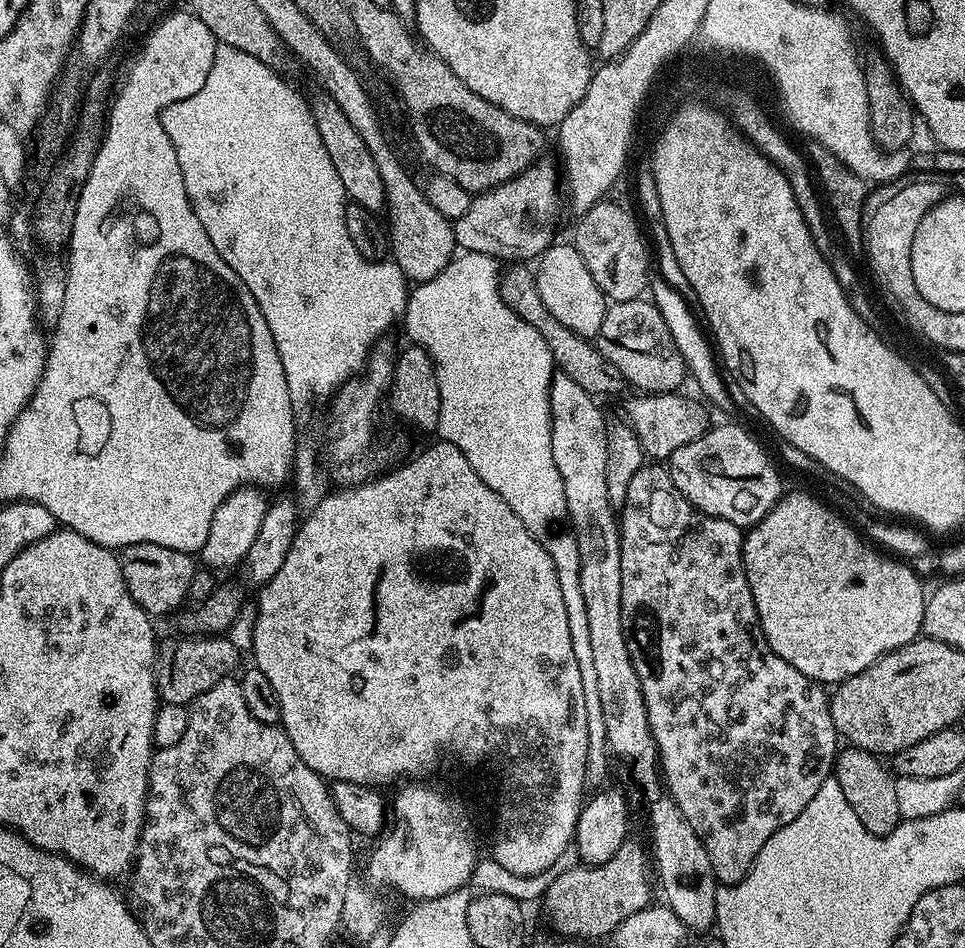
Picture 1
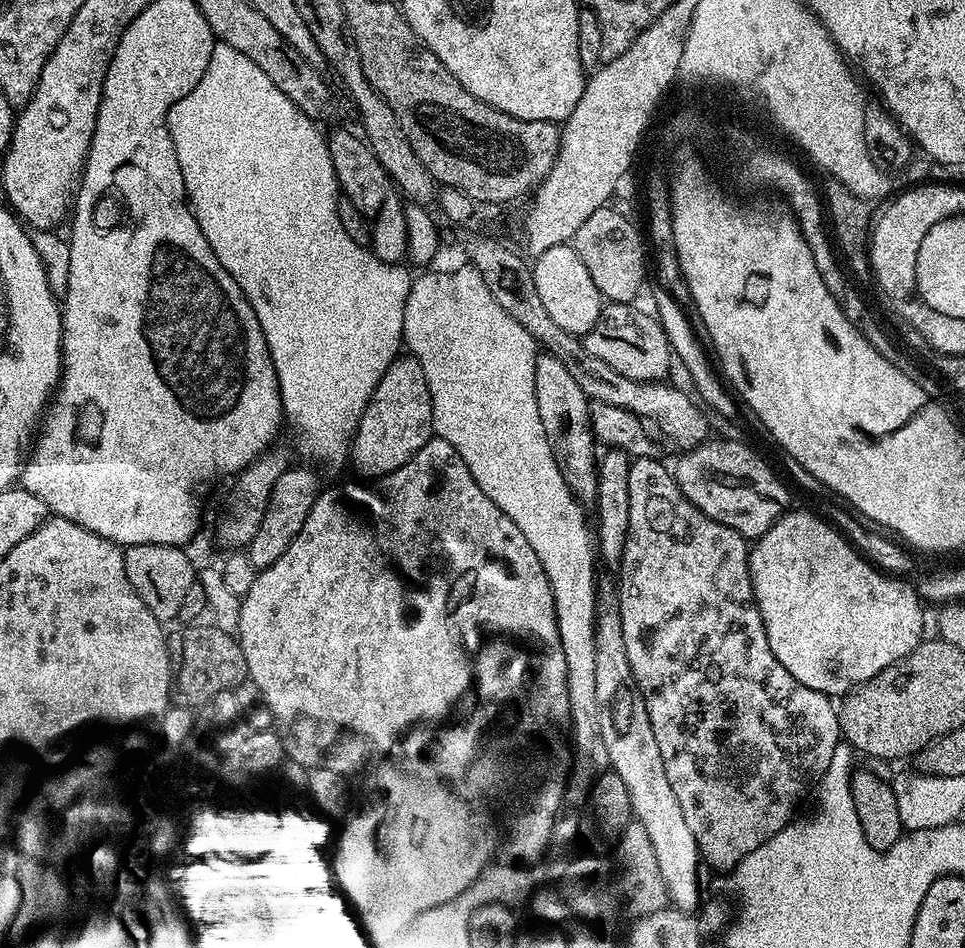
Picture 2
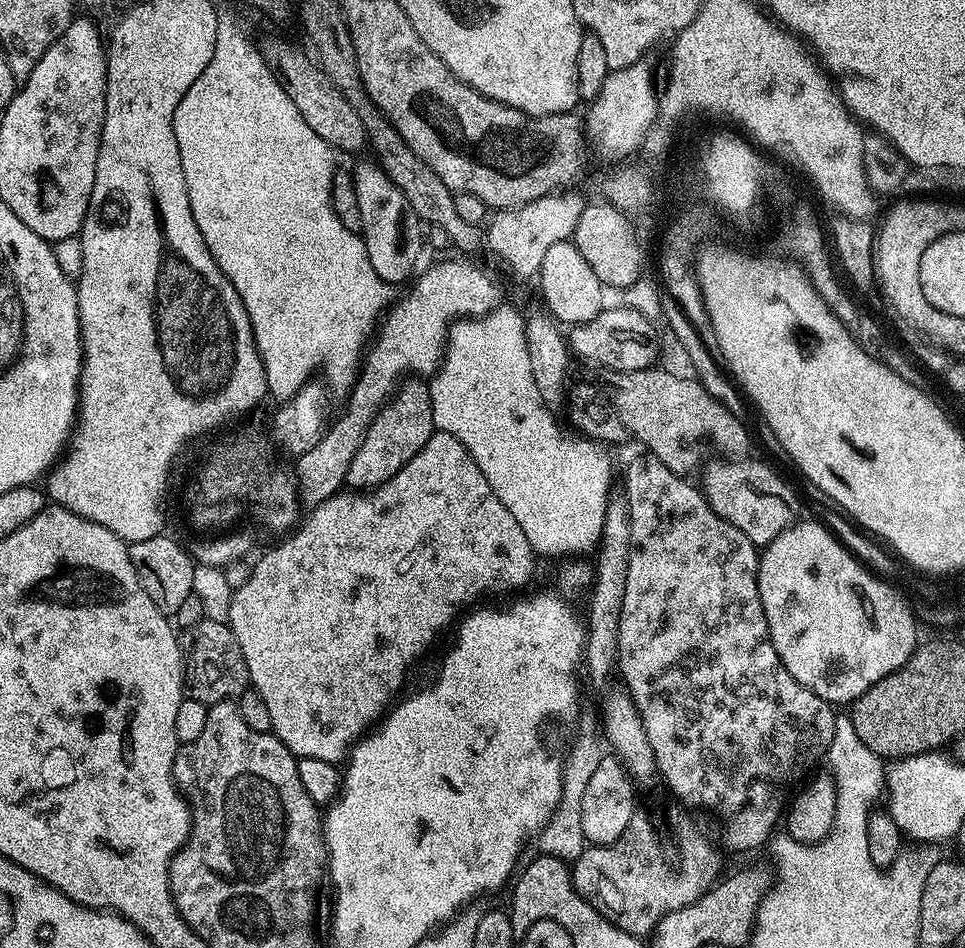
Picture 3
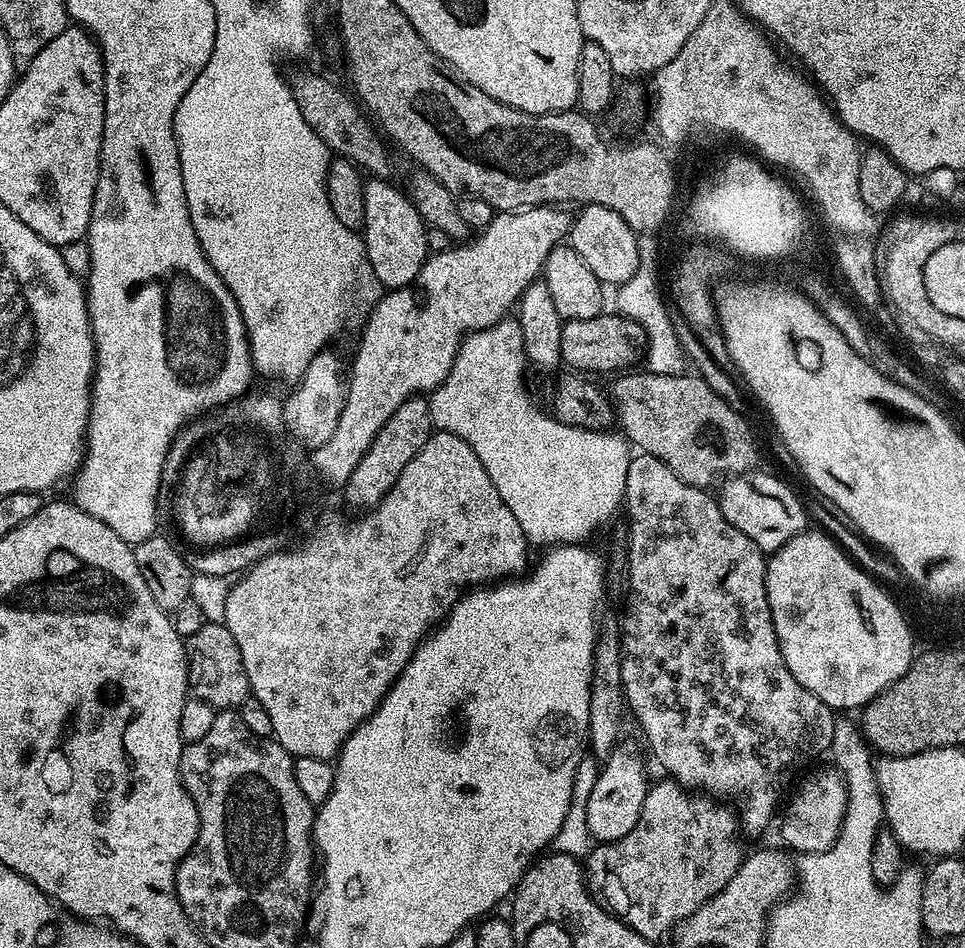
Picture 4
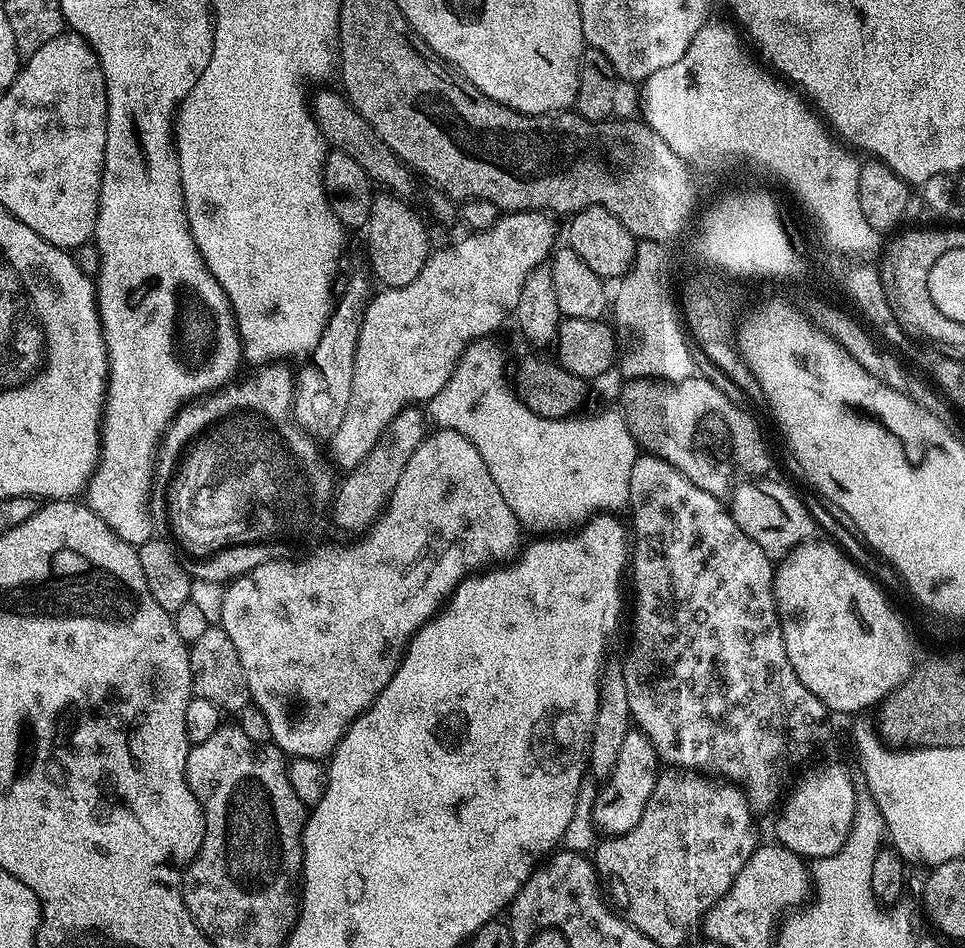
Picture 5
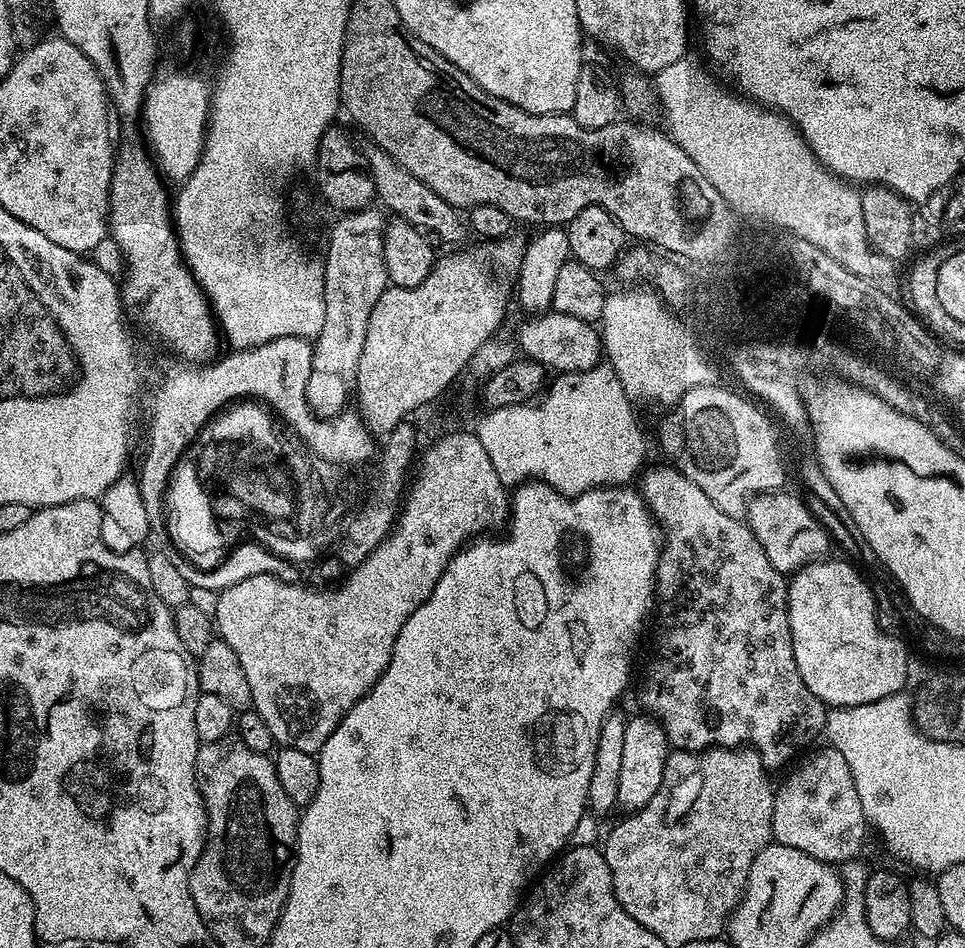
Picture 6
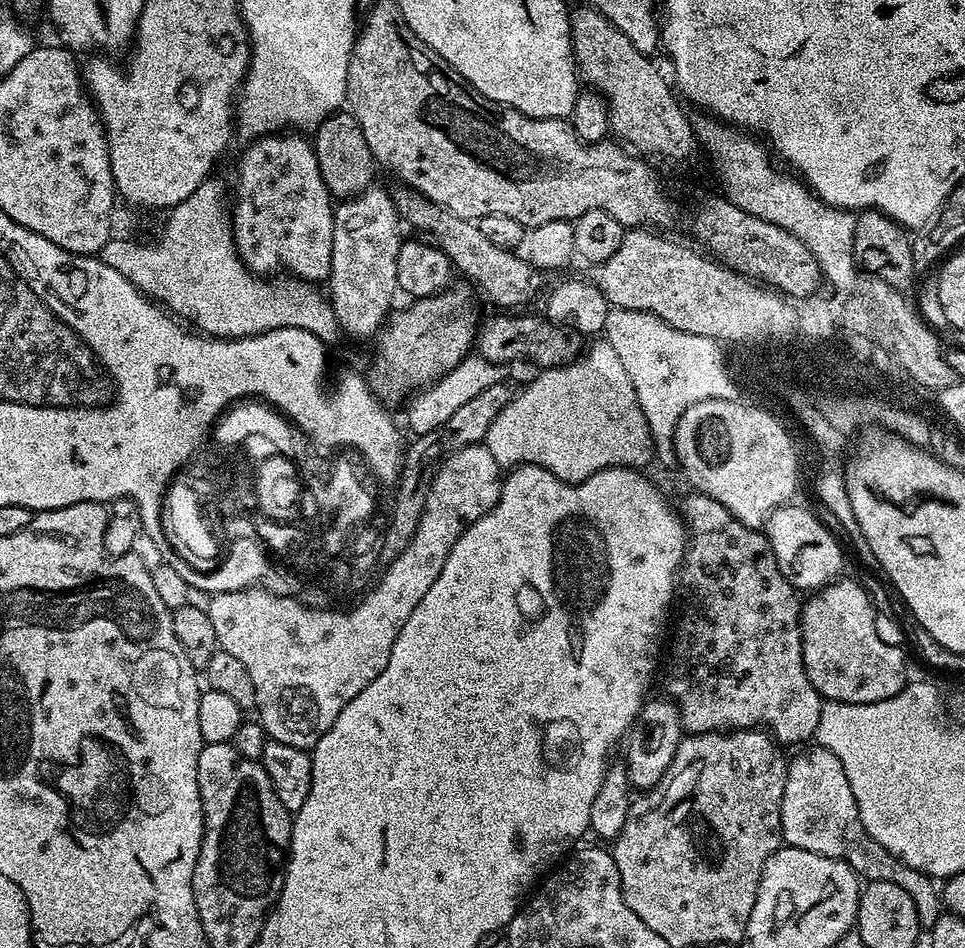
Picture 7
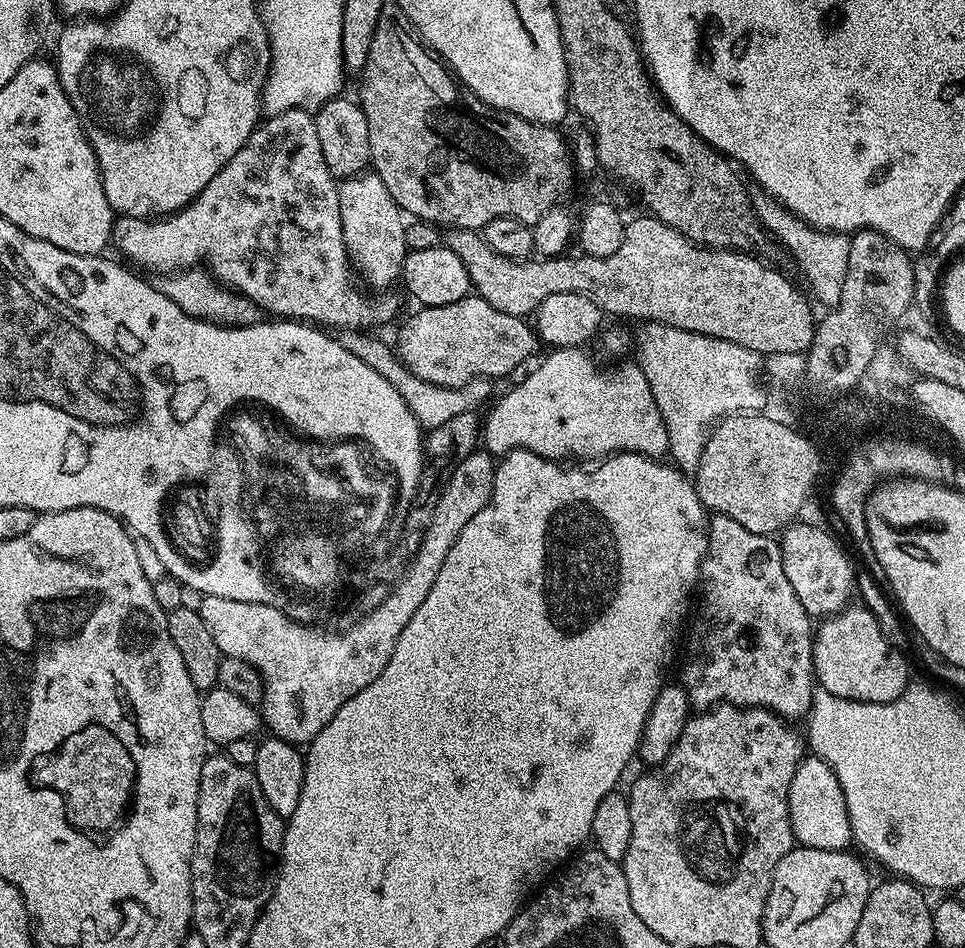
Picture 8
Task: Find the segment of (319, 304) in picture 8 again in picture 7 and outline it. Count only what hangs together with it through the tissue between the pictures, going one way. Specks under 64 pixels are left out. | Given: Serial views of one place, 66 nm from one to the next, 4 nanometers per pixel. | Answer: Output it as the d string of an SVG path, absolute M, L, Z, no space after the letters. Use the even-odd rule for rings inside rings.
M265 134L253 139L251 143L252 145L241 154L240 161L236 164L236 205L233 203L230 208L232 236L236 239L236 252L240 255L240 261L248 267L249 272L261 278L268 278L276 274L281 264L282 267L289 268L292 271L289 273L293 277L309 282L327 281L332 258L332 214L334 211L334 199L331 193L328 192L326 182L322 180L322 174L319 172L318 158L315 156L313 141L304 134Z

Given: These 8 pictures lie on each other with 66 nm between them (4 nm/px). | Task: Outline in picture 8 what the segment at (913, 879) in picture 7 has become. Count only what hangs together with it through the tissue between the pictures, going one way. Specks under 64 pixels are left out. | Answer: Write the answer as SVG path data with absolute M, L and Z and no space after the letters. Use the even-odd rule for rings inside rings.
M814 754L800 761L794 778L791 779L788 805L793 839L801 847L840 851L851 847L852 827L846 810L845 795L842 794L836 772L826 761Z

